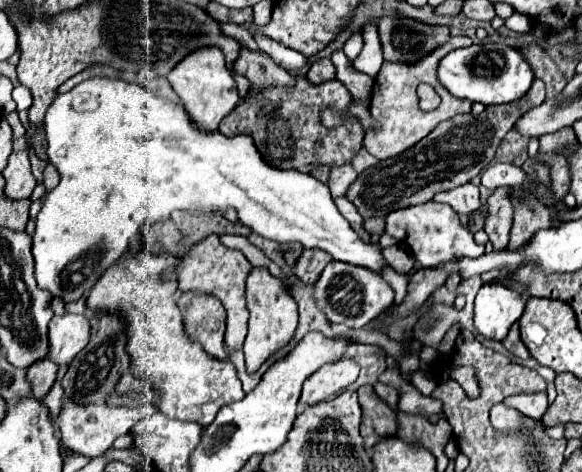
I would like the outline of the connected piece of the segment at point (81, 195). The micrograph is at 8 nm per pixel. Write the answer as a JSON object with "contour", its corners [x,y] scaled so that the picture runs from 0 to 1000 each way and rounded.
{"contour":[[[160,161],[153,169],[143,169],[139,178],[132,178],[125,191],[119,191],[115,199],[101,199],[84,233],[77,237],[77,250],[74,250],[74,271],[77,271],[77,297],[81,297],[81,335],[84,343],[101,360],[105,369],[105,386],[98,398],[91,398],[84,411],[81,411],[81,424],[70,441],[70,449],[64,453],[60,470],[64,470],[64,487],[57,496],[57,547],[60,547],[60,589],[64,589],[64,602],[77,614],[84,614],[91,627],[105,627],[112,640],[125,640],[132,631],[139,631],[146,619],[153,619],[160,610],[160,602],[177,585],[177,576],[194,564],[222,525],[225,508],[232,508],[242,492],[242,483],[253,475],[253,470],[284,470],[294,462],[294,453],[301,445],[311,445],[311,449],[325,449],[325,453],[369,453],[369,449],[387,449],[390,441],[404,441],[407,458],[411,458],[411,470],[421,475],[424,483],[431,483],[438,496],[452,500],[452,504],[462,504],[462,508],[473,508],[479,517],[493,517],[493,513],[514,513],[521,517],[521,525],[548,525],[548,530],[558,530],[565,534],[576,551],[586,551],[586,555],[600,555],[600,559],[613,559],[613,564],[627,564],[627,568],[637,568],[644,576],[655,572],[655,564],[662,559],[655,534],[641,521],[641,517],[627,517],[610,492],[607,483],[600,479],[600,470],[586,458],[586,449],[579,445],[576,428],[572,428],[572,415],[562,398],[562,390],[548,386],[541,373],[534,369],[521,369],[507,356],[500,360],[479,360],[466,347],[459,347],[452,339],[452,331],[445,326],[438,301],[431,288],[424,284],[404,284],[404,288],[387,288],[380,280],[356,280],[356,275],[345,275],[321,242],[314,216],[294,216],[280,203],[266,203],[259,199],[246,178],[232,174],[215,174],[215,169],[204,169],[204,165],[180,165],[180,161]]]}

